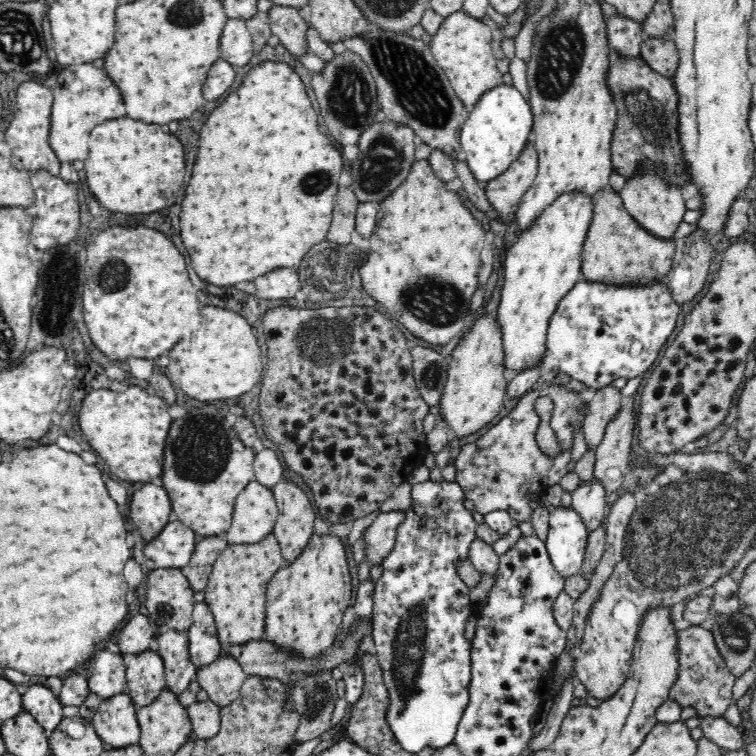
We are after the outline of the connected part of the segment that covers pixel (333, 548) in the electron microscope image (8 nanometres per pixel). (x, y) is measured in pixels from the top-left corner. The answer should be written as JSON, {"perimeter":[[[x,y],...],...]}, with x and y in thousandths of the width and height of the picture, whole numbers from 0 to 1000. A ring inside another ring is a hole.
{"perimeter":[[[438,706],[410,709],[407,722],[389,743],[378,746],[365,755],[354,770],[352,786],[352,823],[351,839],[353,849],[389,862],[392,869],[402,872],[421,872],[426,864],[444,852],[446,833],[452,823],[455,810],[463,803],[464,772],[460,743],[458,742],[458,725],[450,716],[450,709]]]}

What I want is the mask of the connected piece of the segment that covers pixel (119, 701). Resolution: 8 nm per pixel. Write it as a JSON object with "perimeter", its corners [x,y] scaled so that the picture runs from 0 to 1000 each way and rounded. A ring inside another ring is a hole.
{"perimeter":[[[167,915],[135,926],[128,944],[119,954],[130,975],[135,978],[139,989],[156,991],[184,984],[187,967],[181,951],[181,934]]]}

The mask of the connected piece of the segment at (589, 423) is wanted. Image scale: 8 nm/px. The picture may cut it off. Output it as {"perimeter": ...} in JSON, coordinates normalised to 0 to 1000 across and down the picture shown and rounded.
{"perimeter":[[[810,507],[790,515],[786,528],[778,534],[778,545],[770,561],[776,593],[788,593],[798,583],[803,561],[821,540],[821,526],[819,513]]]}

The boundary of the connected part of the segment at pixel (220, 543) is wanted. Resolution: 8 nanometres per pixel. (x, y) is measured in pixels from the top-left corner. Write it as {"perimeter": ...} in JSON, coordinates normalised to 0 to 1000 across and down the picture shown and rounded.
{"perimeter":[[[288,709],[271,712],[272,714],[258,720],[251,743],[239,751],[258,783],[274,776],[280,746],[288,741],[288,735],[303,720]]]}

